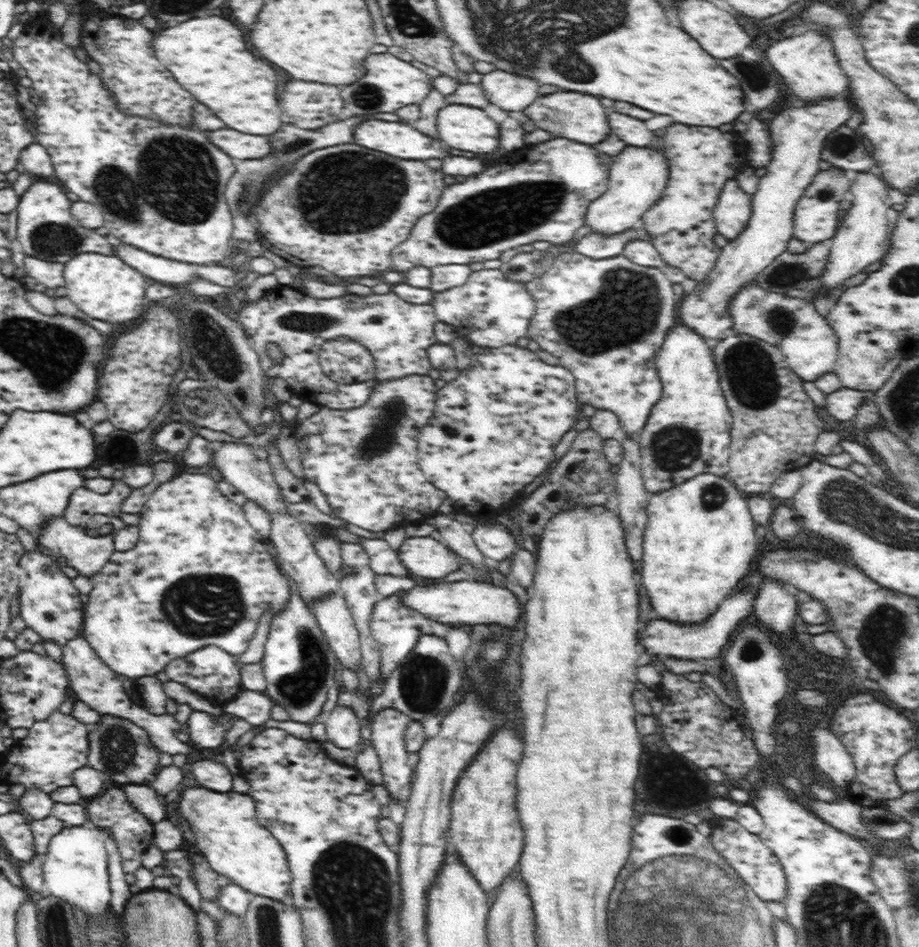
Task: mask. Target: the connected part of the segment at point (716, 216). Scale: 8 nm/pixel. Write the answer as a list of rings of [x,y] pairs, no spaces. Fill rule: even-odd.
[[[730,178],[721,190],[712,214],[718,234],[728,240],[738,238],[752,214],[751,194],[742,190],[734,178]]]

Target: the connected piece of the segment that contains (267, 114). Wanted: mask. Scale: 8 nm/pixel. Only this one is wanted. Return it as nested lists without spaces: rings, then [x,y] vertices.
[[[208,16],[208,18],[192,18],[176,28],[166,28],[156,36],[154,52],[156,58],[174,74],[174,78],[198,102],[206,104],[228,128],[244,134],[258,134],[258,136],[274,134],[280,128],[282,110],[276,98],[276,80],[278,80],[276,70],[270,64],[256,60],[256,56],[248,50],[242,32],[230,20],[224,20],[220,16]]]

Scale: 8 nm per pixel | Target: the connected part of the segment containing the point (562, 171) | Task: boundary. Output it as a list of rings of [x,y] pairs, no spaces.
[[[554,137],[534,148],[520,150],[508,162],[496,166],[490,164],[492,168],[487,167],[484,172],[444,189],[444,200],[440,200],[436,212],[422,216],[416,222],[416,228],[412,228],[412,236],[409,235],[400,246],[392,250],[392,270],[408,272],[414,266],[434,268],[440,264],[470,265],[472,262],[496,260],[509,248],[532,244],[538,240],[546,240],[565,248],[574,233],[584,225],[588,205],[608,188],[608,175],[613,162],[613,157],[606,154],[600,154],[598,162],[594,148],[584,148],[584,144],[572,144],[568,139]]]

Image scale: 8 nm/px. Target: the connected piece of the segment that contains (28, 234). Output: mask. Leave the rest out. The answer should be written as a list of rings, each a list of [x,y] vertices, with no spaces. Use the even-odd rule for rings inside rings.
[[[45,178],[31,184],[19,197],[17,206],[17,247],[25,256],[33,256],[48,262],[65,263],[73,256],[83,252],[114,255],[114,246],[99,235],[95,229],[84,228],[70,212],[71,200],[57,184]]]

